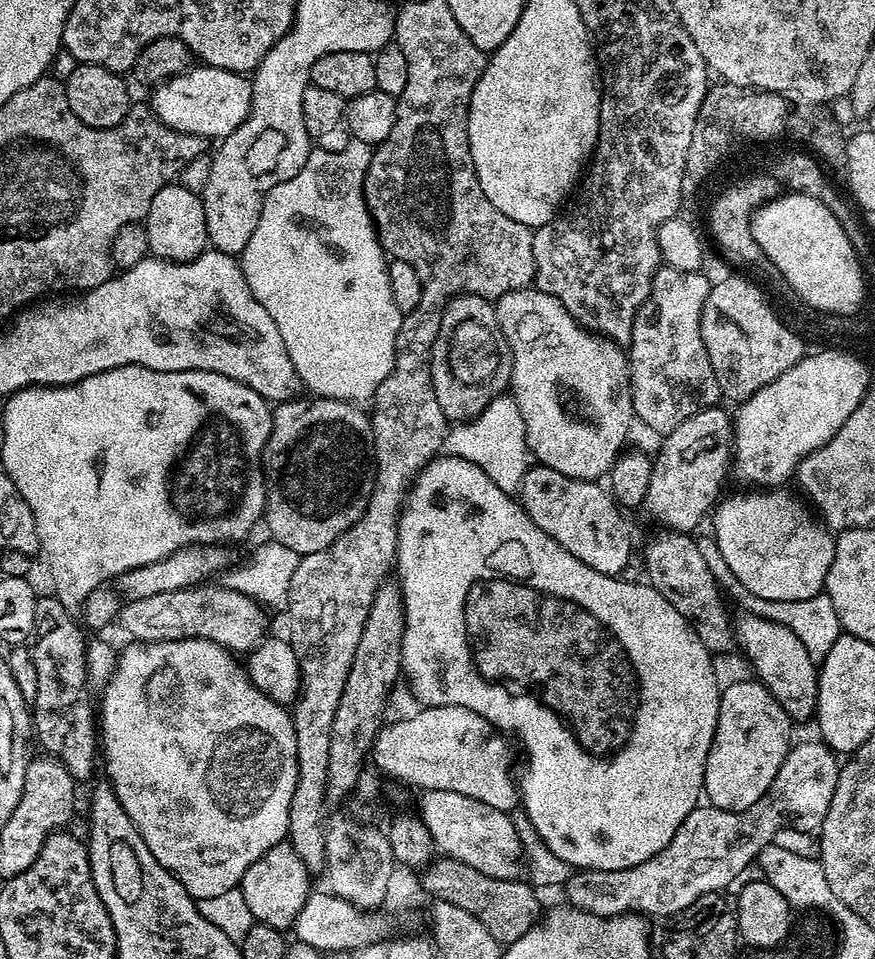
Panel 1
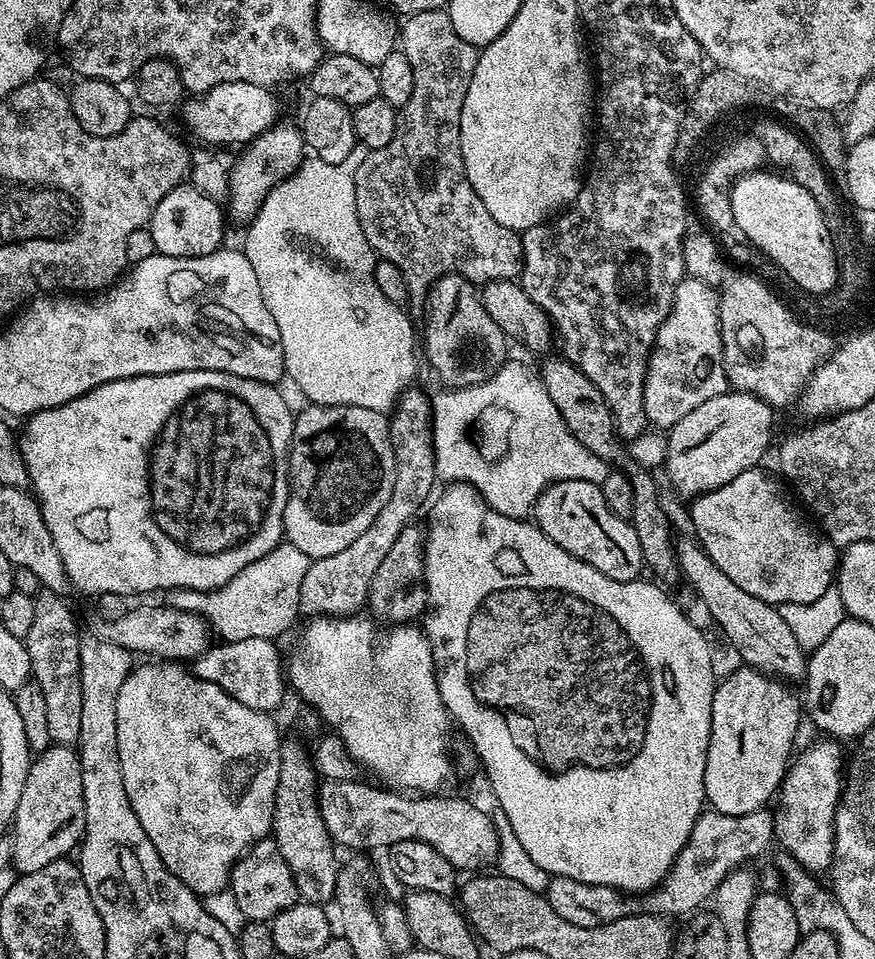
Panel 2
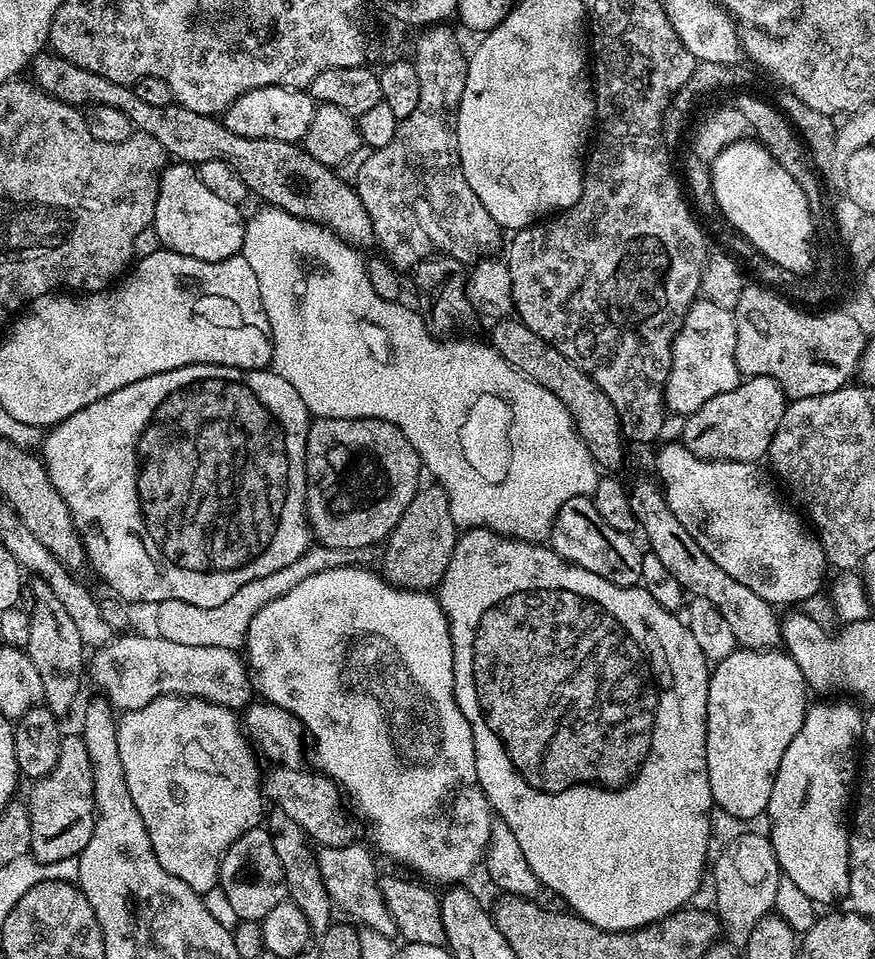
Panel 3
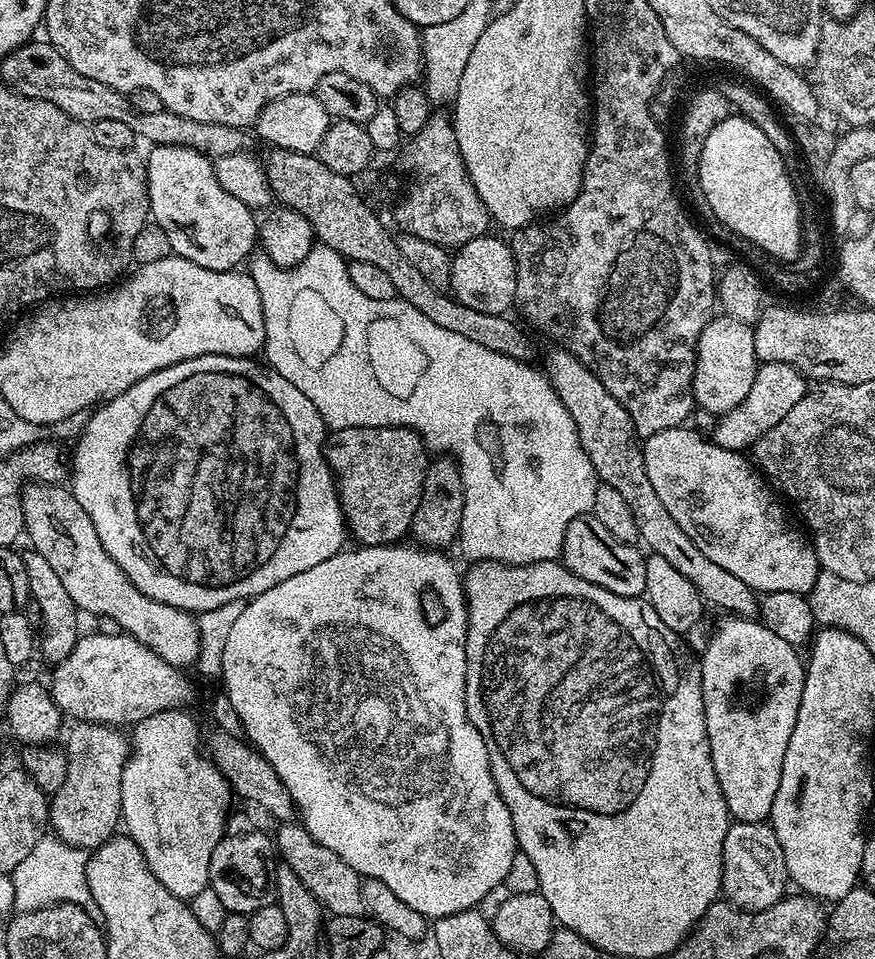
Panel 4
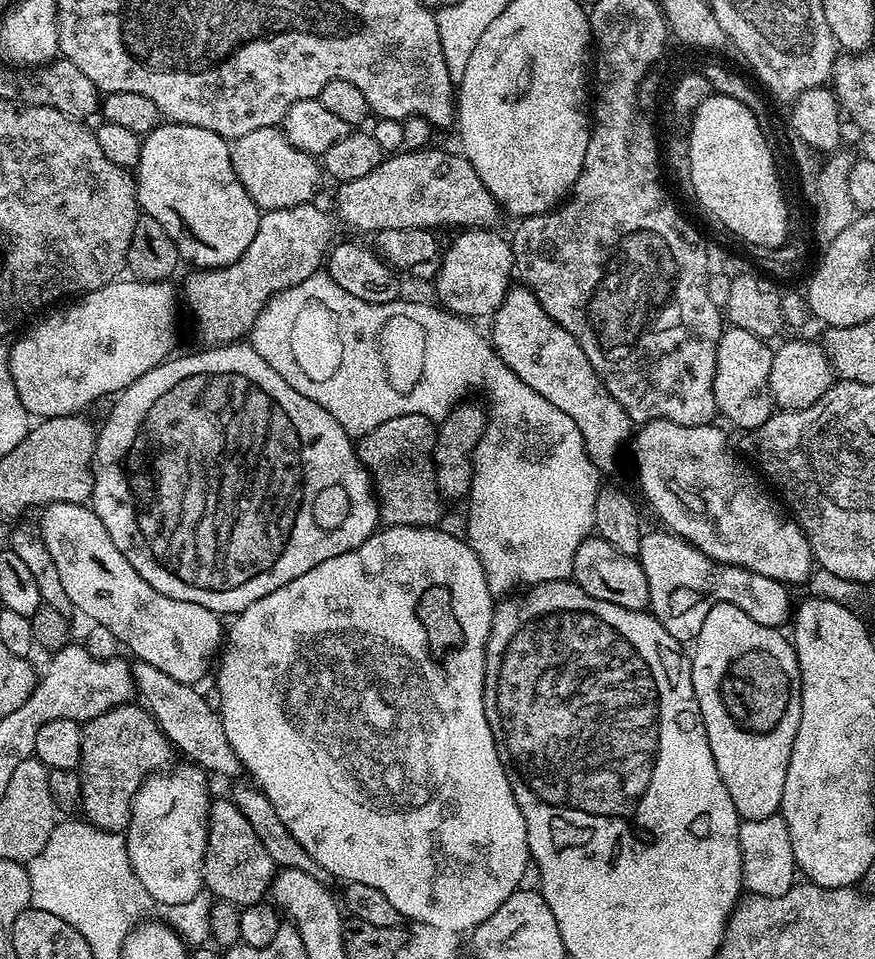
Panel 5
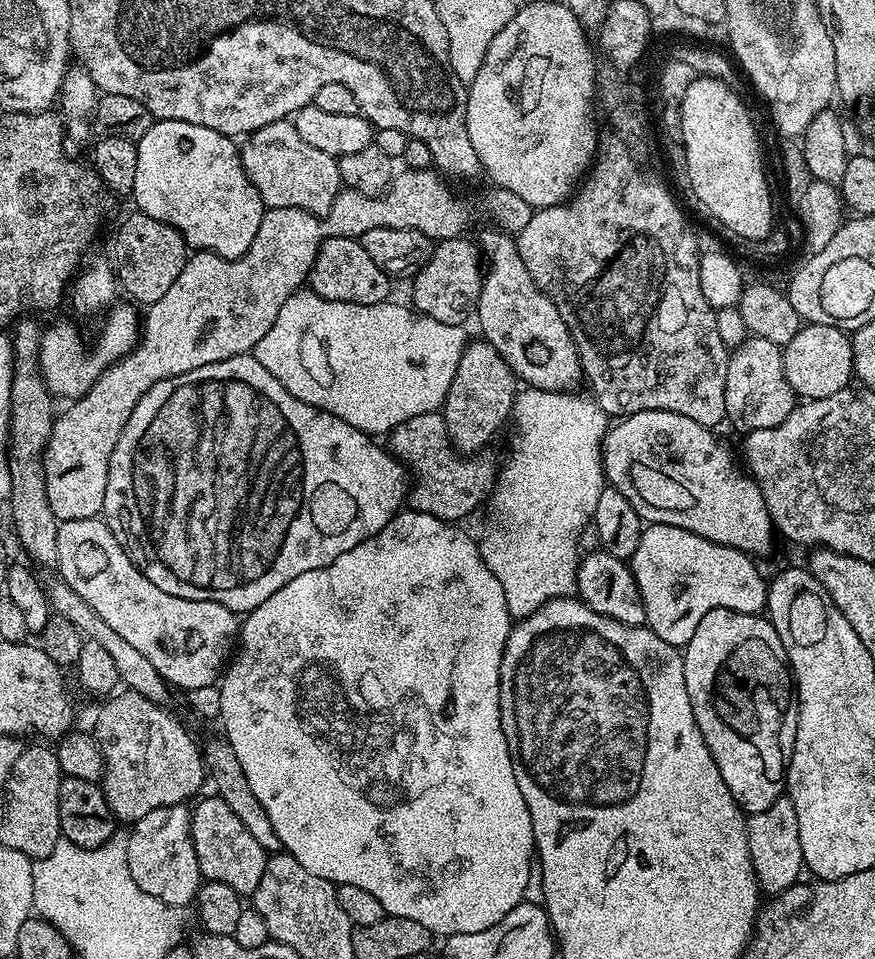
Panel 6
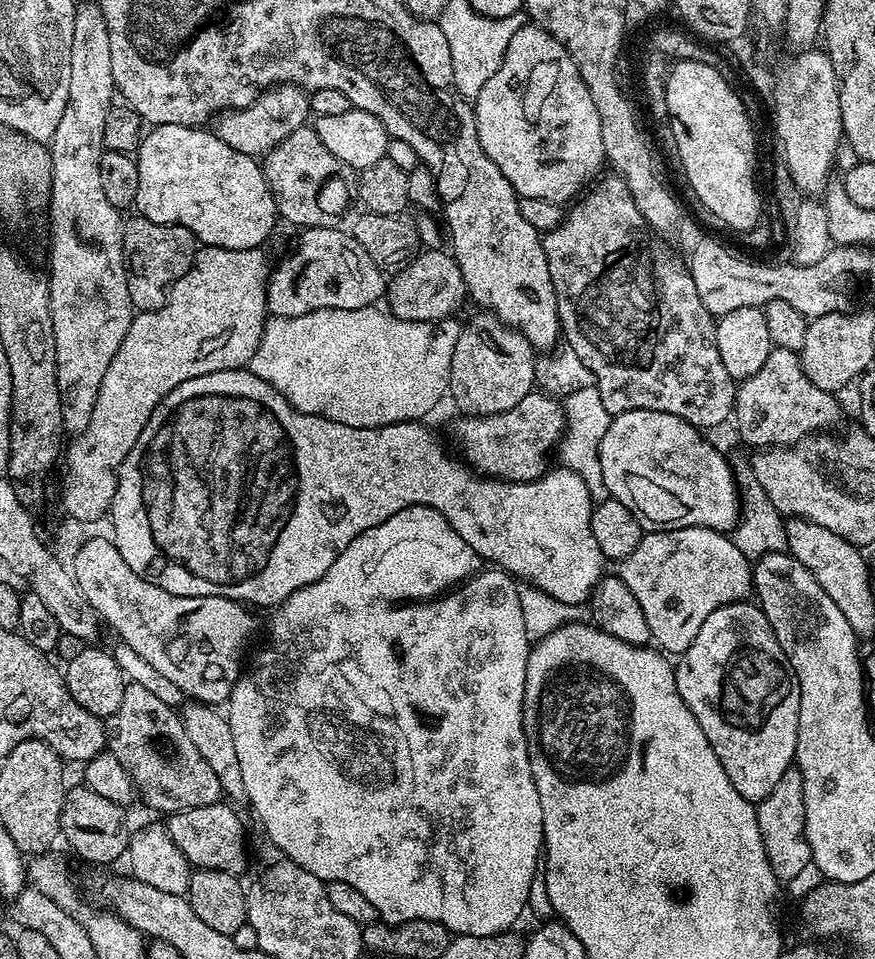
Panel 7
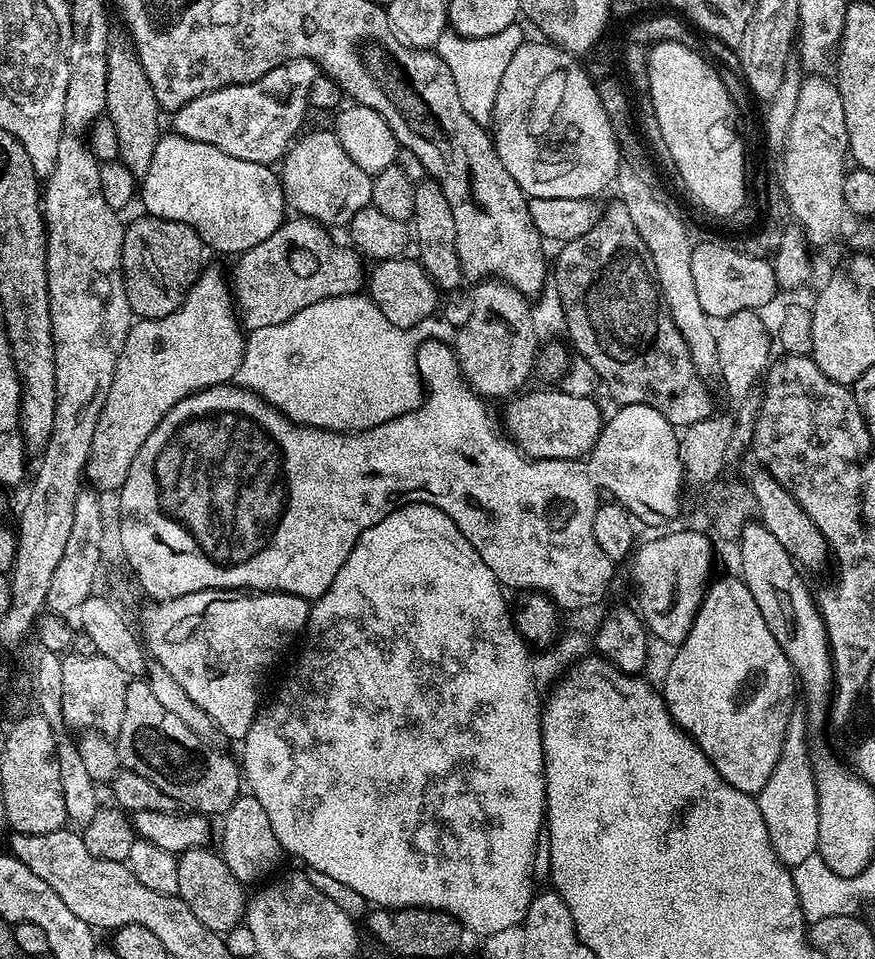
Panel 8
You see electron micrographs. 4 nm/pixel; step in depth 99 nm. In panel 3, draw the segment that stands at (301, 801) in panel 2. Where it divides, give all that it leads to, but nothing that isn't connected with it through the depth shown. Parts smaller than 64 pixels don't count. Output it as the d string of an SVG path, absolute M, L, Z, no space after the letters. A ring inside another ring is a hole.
M269 811L266 816L266 827L270 834L270 842L274 842L274 851L278 853L278 862L282 862L288 891L287 899L302 910L313 933L325 932L329 924L333 923L334 905L330 894L326 894L326 886L322 886L322 876L318 874L313 845L305 836L302 826L298 826L298 822L294 822L294 818L290 818L290 814L285 812Z

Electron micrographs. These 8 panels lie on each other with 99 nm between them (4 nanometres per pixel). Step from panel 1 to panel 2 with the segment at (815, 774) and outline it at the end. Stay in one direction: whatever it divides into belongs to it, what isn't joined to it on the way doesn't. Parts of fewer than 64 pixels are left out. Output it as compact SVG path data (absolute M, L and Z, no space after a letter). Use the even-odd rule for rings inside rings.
M766 808L740 816L706 810L695 820L694 830L675 859L674 866L668 871L664 883L645 893L640 899L625 896L616 888L582 883L565 876L551 877L544 895L550 902L551 909L560 918L587 929L617 921L620 917L636 915L640 911L666 918L686 913L689 915L696 910L694 908L715 895L716 888L729 873L750 862L748 860L760 855L770 842L773 843L774 829L775 817Z

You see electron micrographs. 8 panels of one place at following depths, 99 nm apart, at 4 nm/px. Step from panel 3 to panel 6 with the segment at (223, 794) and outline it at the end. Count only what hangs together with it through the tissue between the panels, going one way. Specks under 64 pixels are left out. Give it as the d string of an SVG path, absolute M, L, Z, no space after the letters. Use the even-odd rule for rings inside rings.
M184 804L166 806L158 810L150 810L146 818L131 825L127 833L128 865L134 882L146 890L146 894L154 894L171 908L184 908L191 905L200 889L202 877L198 866L198 854L194 854L192 841L192 817Z

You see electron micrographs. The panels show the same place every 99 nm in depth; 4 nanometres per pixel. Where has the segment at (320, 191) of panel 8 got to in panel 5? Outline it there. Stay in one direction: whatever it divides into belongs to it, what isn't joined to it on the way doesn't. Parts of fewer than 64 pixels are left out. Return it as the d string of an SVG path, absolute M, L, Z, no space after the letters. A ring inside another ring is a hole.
M279 127L250 130L250 134L242 134L242 138L231 141L230 162L246 194L250 194L252 201L264 212L310 204L317 199L316 191L322 177L317 157L294 147Z

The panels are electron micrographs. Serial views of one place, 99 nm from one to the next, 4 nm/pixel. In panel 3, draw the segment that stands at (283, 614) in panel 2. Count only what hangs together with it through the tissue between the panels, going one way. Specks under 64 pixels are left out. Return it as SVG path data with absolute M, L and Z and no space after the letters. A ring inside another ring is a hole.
M381 543L371 544L368 547L334 548L321 544L314 544L304 552L302 558L295 559L288 567L268 574L263 578L256 578L228 598L226 602L216 607L192 606L181 599L164 599L155 605L157 635L167 641L181 643L182 646L212 646L218 649L241 647L248 634L249 624L254 614L272 602L274 598L281 597L298 586L299 582L314 574L324 573L328 569L339 567L363 567L379 565L384 558L384 547Z

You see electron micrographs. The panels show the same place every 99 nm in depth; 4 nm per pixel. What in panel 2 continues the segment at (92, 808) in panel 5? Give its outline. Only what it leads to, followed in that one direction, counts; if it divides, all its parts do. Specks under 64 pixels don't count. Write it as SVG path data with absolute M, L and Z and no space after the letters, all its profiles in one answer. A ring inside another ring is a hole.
M52 744L29 763L26 786L18 798L16 816L10 825L14 854L12 868L21 876L34 874L50 862L63 860L84 839L86 810L82 798L82 766L75 747Z

